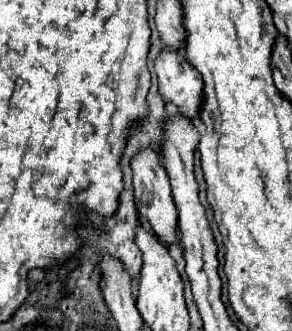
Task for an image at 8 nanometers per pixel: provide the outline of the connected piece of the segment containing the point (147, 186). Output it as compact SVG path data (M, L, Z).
M145 149L141 151L133 161L131 161L131 169L133 169L133 187L135 187L135 205L137 211L143 219L147 219L147 223L153 227L155 235L161 237L161 243L165 245L173 245L179 243L179 215L173 203L173 195L171 195L171 185L169 185L169 175L167 171L161 167L159 163L159 153L155 149Z

